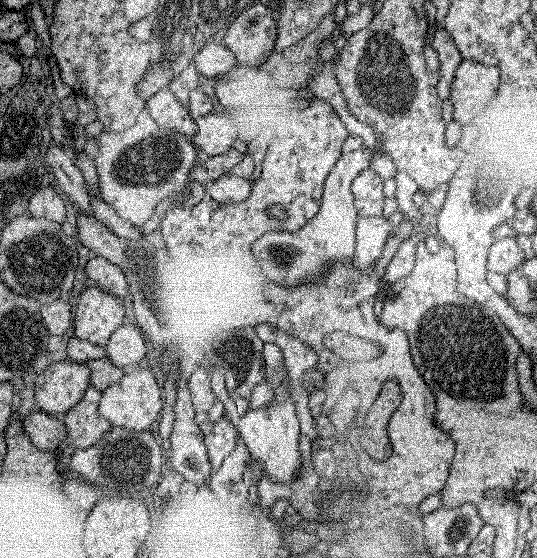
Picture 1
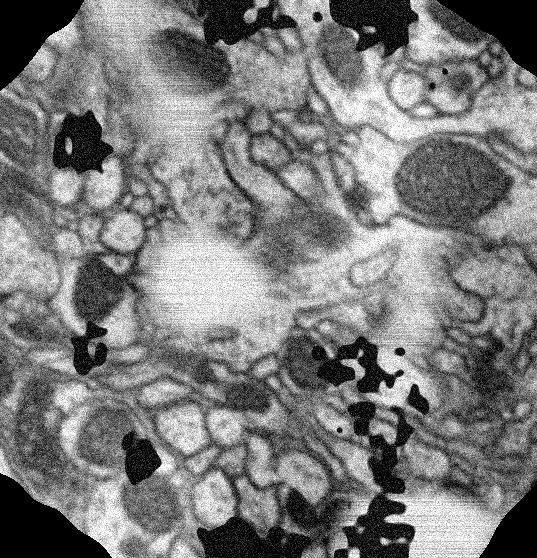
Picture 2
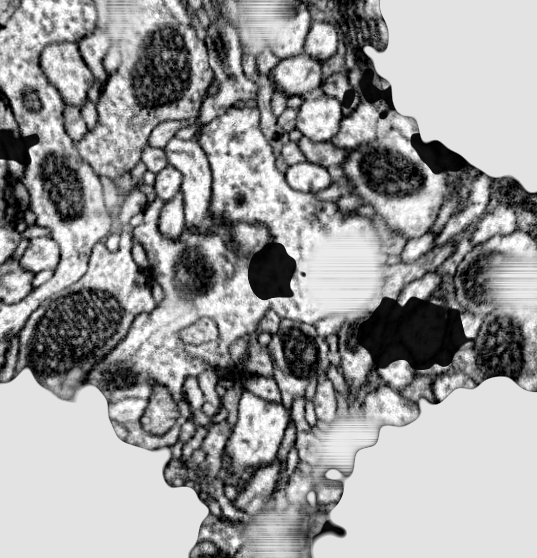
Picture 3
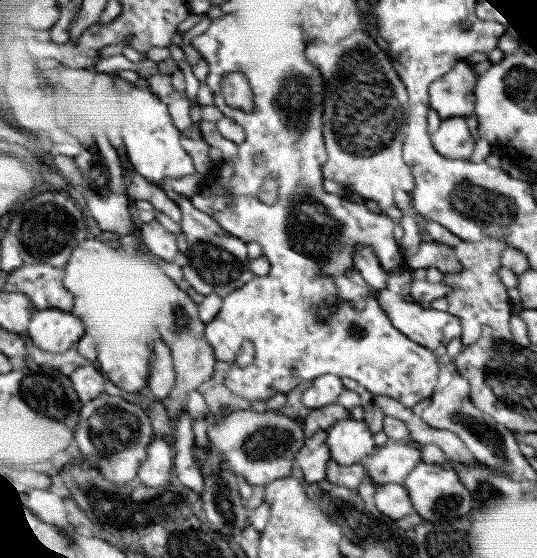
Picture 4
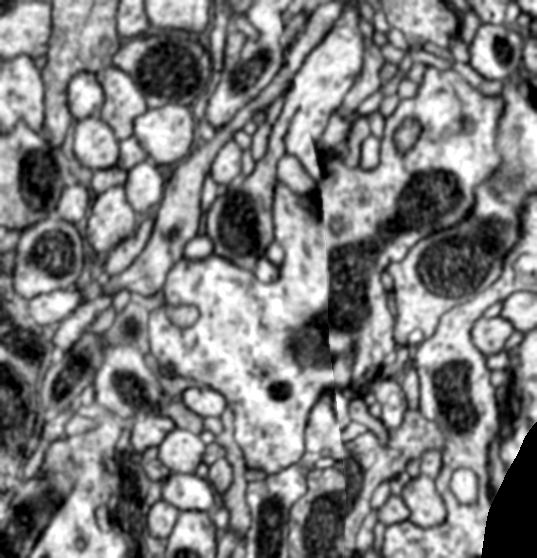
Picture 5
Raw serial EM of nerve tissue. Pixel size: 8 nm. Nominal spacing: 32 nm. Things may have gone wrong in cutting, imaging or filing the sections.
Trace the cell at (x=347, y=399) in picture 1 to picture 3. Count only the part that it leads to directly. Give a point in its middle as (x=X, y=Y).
(x=194, y=396)

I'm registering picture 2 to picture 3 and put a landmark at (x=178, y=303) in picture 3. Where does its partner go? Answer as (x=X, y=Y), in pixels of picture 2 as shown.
(x=360, y=238)

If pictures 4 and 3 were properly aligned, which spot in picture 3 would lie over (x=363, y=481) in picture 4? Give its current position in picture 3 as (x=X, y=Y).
(x=332, y=75)

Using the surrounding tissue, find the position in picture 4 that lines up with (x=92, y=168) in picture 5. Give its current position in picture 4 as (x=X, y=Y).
(x=72, y=347)

